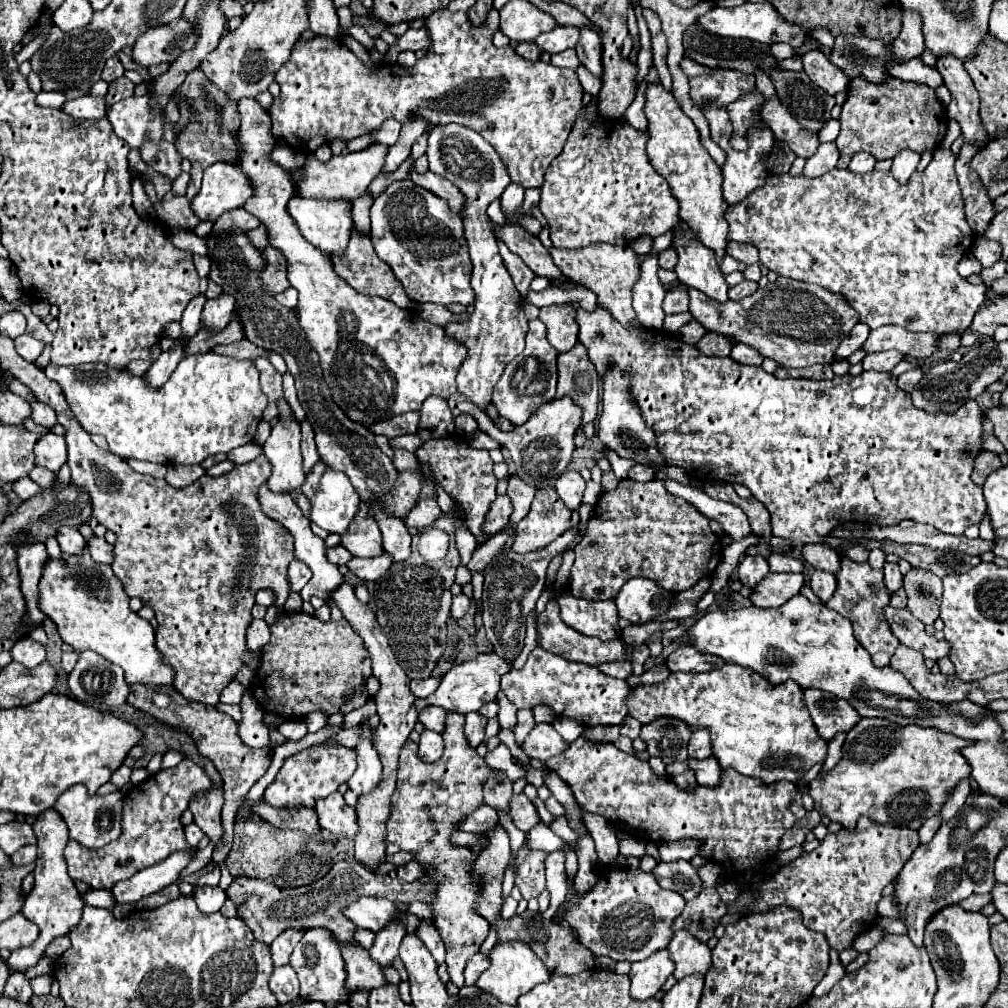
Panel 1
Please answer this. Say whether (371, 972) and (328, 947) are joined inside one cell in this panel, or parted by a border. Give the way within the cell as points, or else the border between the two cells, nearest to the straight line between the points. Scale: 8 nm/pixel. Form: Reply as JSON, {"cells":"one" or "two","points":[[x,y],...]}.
{"cells":"two","points":[[341,947],[340,950],[342,951],[343,961],[346,963],[347,972],[345,989],[349,995]]}

